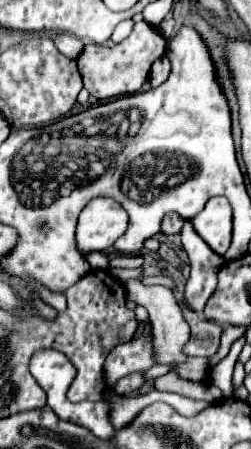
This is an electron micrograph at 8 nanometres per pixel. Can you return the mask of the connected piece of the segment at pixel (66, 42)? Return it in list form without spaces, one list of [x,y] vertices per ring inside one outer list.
[[[61,33],[55,37],[55,45],[57,49],[67,55],[69,59],[77,60],[83,51],[84,44],[81,41],[76,41],[69,35],[69,33]]]

